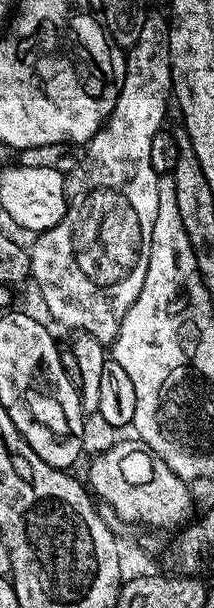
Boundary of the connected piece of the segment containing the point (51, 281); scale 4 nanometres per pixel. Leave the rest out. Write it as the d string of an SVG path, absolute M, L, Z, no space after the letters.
M146 16L139 39L127 50L119 99L100 131L84 146L78 166L65 178L69 206L63 219L47 232L36 234L29 249L31 277L41 288L46 311L70 331L94 336L104 347L112 346L119 335L123 315L131 311L139 291L143 291L143 279L147 279L151 231L155 231L155 215L159 215L159 174L151 167L151 139L166 124L165 112L169 105L171 109L173 91L169 26L166 18Z

